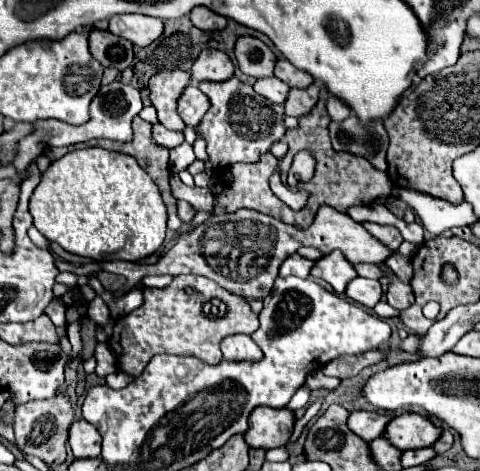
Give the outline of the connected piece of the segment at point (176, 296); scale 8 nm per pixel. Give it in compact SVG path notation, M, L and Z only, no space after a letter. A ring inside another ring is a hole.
M176 276L166 288L144 288L144 304L130 314L116 320L108 346L112 348L118 370L128 376L138 376L146 368L152 356L156 354L176 354L176 356L194 356L206 364L220 362L220 342L232 334L252 334L258 330L258 316L250 310L248 302L242 296L230 294L224 288L216 286L208 278L200 276ZM186 286L196 290L194 296L186 294ZM198 296L218 298L226 304L224 316L206 316L204 300Z

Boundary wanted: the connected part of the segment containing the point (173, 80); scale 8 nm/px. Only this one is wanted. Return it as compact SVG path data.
M166 70L150 78L148 82L150 100L152 100L152 106L158 110L158 118L162 126L170 130L184 128L184 122L176 110L176 102L188 84L190 84L190 72L184 72L184 70Z

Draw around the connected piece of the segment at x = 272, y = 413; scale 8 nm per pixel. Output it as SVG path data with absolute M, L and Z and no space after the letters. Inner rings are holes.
M258 406L250 414L250 428L244 438L250 448L278 448L284 446L294 428L294 414L288 408Z

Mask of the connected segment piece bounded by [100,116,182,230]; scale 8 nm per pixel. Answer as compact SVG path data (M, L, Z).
M140 116L134 118L132 122L134 128L134 140L124 144L124 142L114 142L114 140L100 140L100 146L108 150L116 150L128 156L134 156L138 164L148 172L148 176L158 184L162 200L168 208L168 228L178 230L182 226L182 220L176 214L176 198L170 192L170 160L168 160L168 150L162 146L154 146L154 140L150 138L152 124L142 120Z

